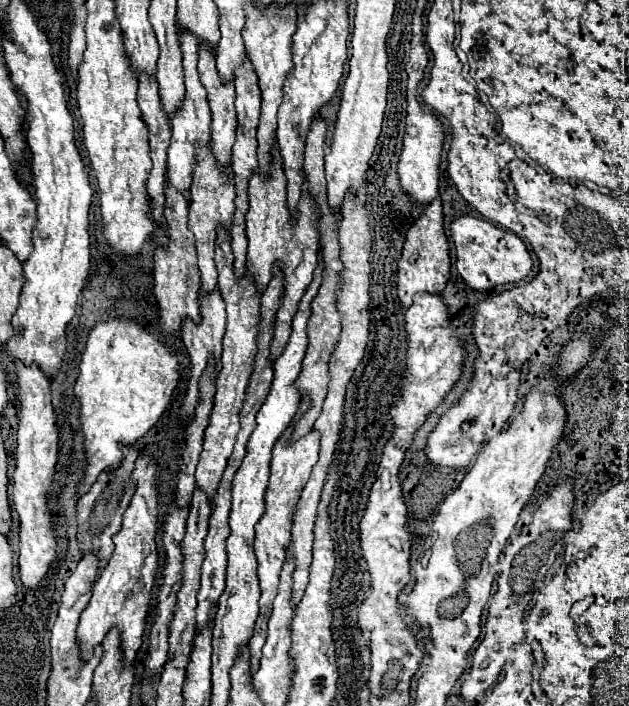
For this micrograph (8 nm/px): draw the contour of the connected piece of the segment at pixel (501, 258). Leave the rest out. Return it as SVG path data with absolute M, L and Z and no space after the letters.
M466 214L450 224L450 232L456 246L456 270L472 290L492 290L500 284L520 282L532 270L526 244L510 230L502 230L488 220Z

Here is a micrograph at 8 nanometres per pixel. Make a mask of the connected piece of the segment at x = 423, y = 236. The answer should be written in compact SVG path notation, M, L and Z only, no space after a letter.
M440 198L432 200L432 204L426 206L422 216L414 222L414 226L406 234L406 242L402 248L402 258L398 262L396 272L396 286L398 286L398 298L402 308L410 308L412 294L414 292L428 292L428 294L440 294L450 278L450 256L448 256L448 240L444 236L442 226L442 204Z

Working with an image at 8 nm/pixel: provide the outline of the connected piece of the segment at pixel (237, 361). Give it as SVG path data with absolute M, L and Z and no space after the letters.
M226 230L218 232L216 240L216 270L218 270L218 292L222 300L226 302L228 312L228 324L224 334L224 352L222 352L222 372L216 382L216 394L214 394L214 408L210 414L210 424L204 430L204 450L200 454L200 462L196 466L196 488L206 492L210 502L214 502L214 492L218 488L218 482L222 478L222 472L226 468L226 462L230 458L234 438L238 432L238 412L244 402L244 390L248 386L248 376L252 372L254 362L254 348L256 348L256 332L258 332L258 318L260 318L260 298L254 296L254 284L246 278L246 274L236 280L232 270L232 250L230 250L230 234Z

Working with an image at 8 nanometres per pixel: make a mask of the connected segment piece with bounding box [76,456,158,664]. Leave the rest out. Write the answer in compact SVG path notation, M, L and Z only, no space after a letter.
M140 456L136 460L136 468L132 472L132 478L136 482L136 492L130 500L128 510L124 512L124 520L122 520L122 530L114 536L114 552L106 564L106 568L102 570L100 580L94 584L92 588L92 598L86 606L86 610L80 616L78 628L76 628L76 640L78 640L78 648L80 648L80 658L86 662L90 656L94 656L94 648L104 640L104 636L112 630L118 628L120 634L120 648L124 654L124 662L130 664L136 658L136 652L142 644L142 634L144 634L144 624L146 624L146 616L148 616L148 604L152 600L152 588L154 588L154 578L156 578L156 568L158 568L158 552L156 552L156 528L158 528L158 492L156 492L156 474L158 474L158 464L148 458L148 456Z

